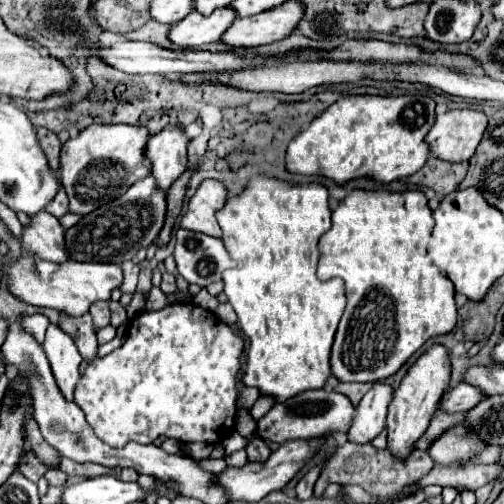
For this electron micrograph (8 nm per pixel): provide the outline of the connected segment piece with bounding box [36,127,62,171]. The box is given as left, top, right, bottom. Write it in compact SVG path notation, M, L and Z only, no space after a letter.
M38 127L36 129L36 137L40 141L40 147L44 149L44 155L48 157L48 165L58 171L60 163L58 163L58 157L60 157L60 149L62 149L62 143L58 139L56 133L52 133L50 129L44 129L44 127Z

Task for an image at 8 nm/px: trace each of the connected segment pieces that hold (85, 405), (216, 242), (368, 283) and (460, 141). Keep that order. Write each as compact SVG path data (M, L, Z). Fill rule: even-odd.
M172 303L160 311L142 311L128 325L126 343L88 365L76 385L74 399L84 409L96 437L112 447L122 447L128 441L154 443L158 437L172 437L182 443L218 443L236 423L234 377L242 347L244 341L218 315L194 303Z
M178 229L176 233L174 259L178 273L188 283L196 283L200 287L220 281L222 271L232 265L222 239L186 229ZM202 259L206 259L206 265L200 263Z
M352 189L340 203L338 207L332 211L332 227L330 231L326 231L320 237L318 243L318 251L320 251L320 259L318 259L318 279L320 281L328 281L332 277L340 277L346 285L346 309L344 315L340 319L336 337L334 337L334 345L332 345L332 353L330 353L330 369L332 375L338 381L358 381L358 383L366 383L366 381L378 381L378 379L386 379L390 375L394 375L408 359L412 353L416 353L424 341L428 341L434 335L442 335L454 329L456 325L456 303L454 303L454 285L448 283L448 275L444 275L444 271L436 269L436 265L432 265L428 261L428 237L430 231L434 227L434 219L432 219L432 211L428 207L428 199L422 191L414 189L414 191L402 191L402 193L390 193L390 191L368 191L368 189Z
M452 109L452 111L446 111L446 113L436 117L436 125L430 129L426 141L430 143L432 155L436 155L436 157L440 157L444 161L452 161L452 163L468 161L474 155L476 147L480 145L486 127L488 127L488 117L482 111L476 111L476 109Z

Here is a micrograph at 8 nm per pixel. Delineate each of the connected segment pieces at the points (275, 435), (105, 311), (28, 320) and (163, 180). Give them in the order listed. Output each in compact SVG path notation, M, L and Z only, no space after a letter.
M310 389L304 393L298 393L298 397L290 397L284 403L276 403L256 425L256 431L262 439L274 441L274 443L286 443L292 439L314 439L322 435L330 435L336 431L348 431L352 427L352 417L356 415L356 407L352 401L336 391L326 389Z
M100 301L100 303L92 305L90 307L90 315L92 315L92 321L94 321L94 327L96 329L110 325L110 309L108 309L108 303Z
M36 313L36 315L30 315L30 317L24 317L24 329L30 331L38 343L44 341L44 333L46 333L46 327L50 325L48 317L44 313Z
M168 125L164 131L148 139L144 157L152 163L152 177L160 191L168 191L170 185L186 171L186 145L188 137L178 125Z

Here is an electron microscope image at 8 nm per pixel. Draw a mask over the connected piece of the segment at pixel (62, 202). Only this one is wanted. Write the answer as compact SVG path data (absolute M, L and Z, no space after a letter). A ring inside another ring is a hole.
M60 183L60 193L56 193L56 197L46 205L46 211L52 213L54 217L62 217L64 213L68 213L68 197L64 193L62 183Z

